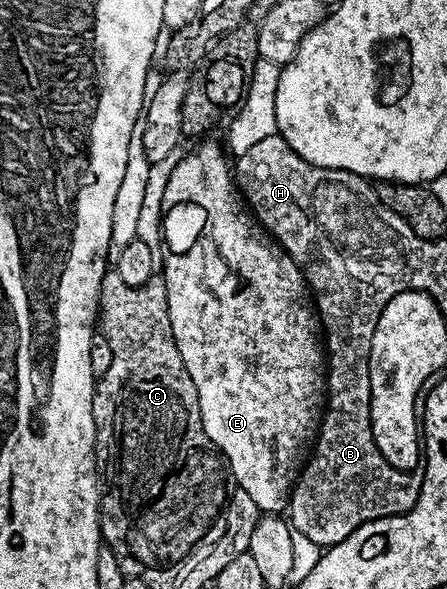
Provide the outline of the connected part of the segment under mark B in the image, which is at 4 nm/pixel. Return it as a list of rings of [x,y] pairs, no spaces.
[[[359,322],[348,323],[346,328],[340,328],[336,331],[327,331],[326,333],[326,369],[327,372],[331,372],[336,369],[336,381],[326,381],[326,408],[324,416],[321,418],[320,431],[317,434],[317,439],[314,443],[314,452],[309,456],[305,467],[301,469],[298,480],[295,482],[294,488],[290,494],[290,525],[295,532],[301,533],[302,536],[312,540],[314,544],[321,547],[331,547],[342,543],[342,539],[346,539],[351,533],[358,527],[362,527],[367,521],[377,521],[379,517],[394,516],[396,514],[408,513],[414,507],[420,488],[423,485],[423,475],[414,475],[414,479],[410,477],[400,477],[400,475],[394,475],[392,469],[392,461],[386,457],[387,453],[384,453],[383,449],[379,448],[376,444],[376,438],[374,437],[374,431],[372,430],[374,425],[374,391],[370,390],[368,385],[370,381],[370,373],[368,367],[370,364],[371,353],[371,339],[374,337],[374,329],[376,324],[359,324]]]

